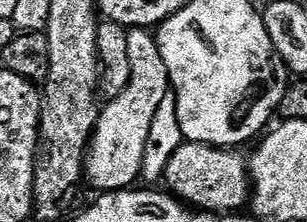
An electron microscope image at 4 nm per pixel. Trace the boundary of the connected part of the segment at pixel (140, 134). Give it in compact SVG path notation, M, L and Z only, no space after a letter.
M150 29L129 30L128 56L132 62L130 86L120 96L109 98L101 106L86 154L85 176L98 191L128 189L137 182L134 180L138 173L143 172L142 164L152 119L164 95L171 91L168 67L164 67L164 55L160 55L158 38Z

